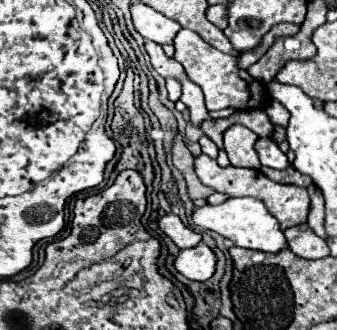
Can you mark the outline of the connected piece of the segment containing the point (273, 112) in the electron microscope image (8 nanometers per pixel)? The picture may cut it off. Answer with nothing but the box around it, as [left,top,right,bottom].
[265,100,289,126]

